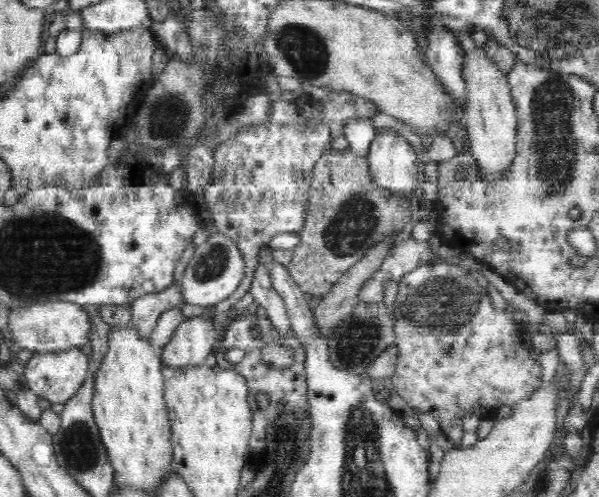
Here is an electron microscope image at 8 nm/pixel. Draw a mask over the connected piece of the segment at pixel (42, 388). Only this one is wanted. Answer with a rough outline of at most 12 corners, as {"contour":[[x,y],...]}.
{"contour":[[77,347],[36,352],[24,367],[28,387],[63,405],[88,377]]}

